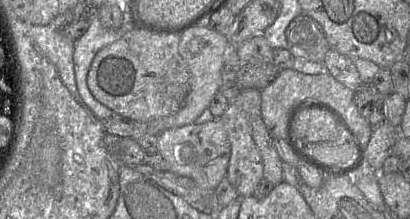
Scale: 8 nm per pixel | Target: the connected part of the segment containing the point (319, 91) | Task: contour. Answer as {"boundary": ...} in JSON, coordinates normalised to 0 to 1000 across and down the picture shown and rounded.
{"boundary":[[[717,315],[680,320],[671,361],[641,411],[637,438],[637,534],[661,621],[668,635],[695,639],[702,511],[710,489],[741,452],[793,470],[812,493],[851,571],[880,662],[893,676],[907,607],[907,575],[876,511],[863,466],[863,411],[824,374],[812,347],[790,324],[776,342],[741,338]]]}

